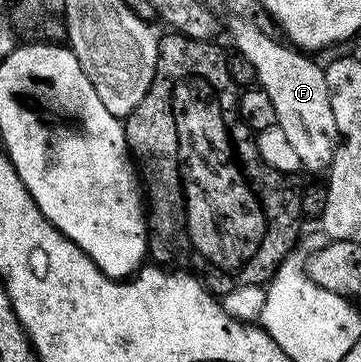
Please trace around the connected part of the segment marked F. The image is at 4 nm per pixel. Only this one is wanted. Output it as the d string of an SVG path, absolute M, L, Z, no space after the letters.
M229 17L227 21L226 30L232 33L232 42L236 45L233 46L235 53L246 56L246 60L253 64L257 85L266 91L267 96L273 101L277 126L284 131L286 140L293 145L301 167L314 174L325 173L328 167L332 165L333 152L336 150L340 133L335 123L334 110L330 105L329 85L326 84L323 67L310 59L313 57L310 57L307 53L285 44L279 37L266 36L266 32L254 28L254 24L250 24L246 20Z

